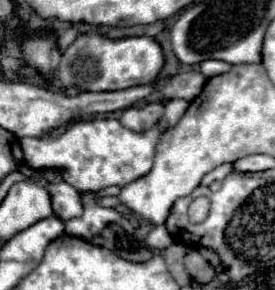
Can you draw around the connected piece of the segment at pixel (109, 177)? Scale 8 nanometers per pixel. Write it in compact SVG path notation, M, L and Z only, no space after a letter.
M171 100L165 102L165 114L161 122L147 130L147 132L133 132L121 126L119 120L109 118L93 118L89 122L79 122L73 128L69 128L65 134L57 138L21 138L21 150L23 158L31 168L57 168L71 186L75 186L79 192L85 190L101 190L107 186L125 186L141 176L145 176L153 166L155 146L161 138L161 134L179 122L179 118L187 110L187 102L183 100Z

